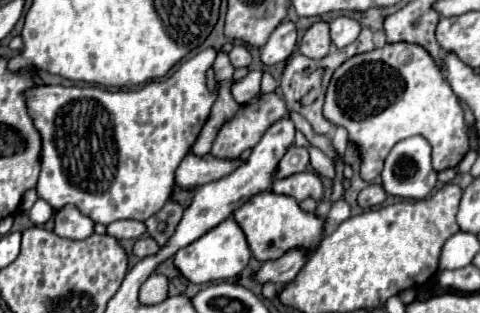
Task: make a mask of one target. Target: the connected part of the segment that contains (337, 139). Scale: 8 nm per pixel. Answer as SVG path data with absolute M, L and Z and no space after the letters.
M338 126L338 128L334 130L334 134L332 134L332 146L334 146L334 150L336 150L340 156L344 156L346 144L348 144L348 134L346 134L344 128Z

